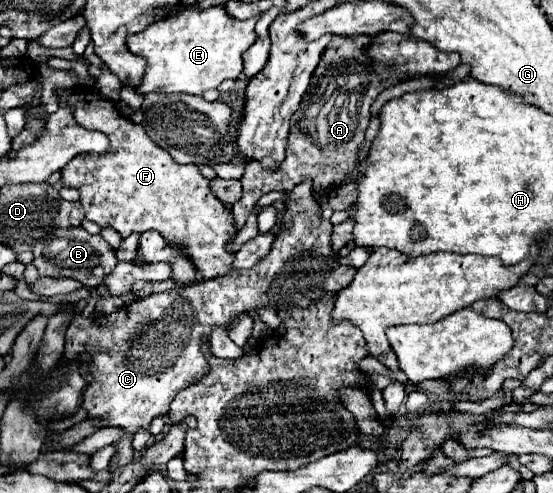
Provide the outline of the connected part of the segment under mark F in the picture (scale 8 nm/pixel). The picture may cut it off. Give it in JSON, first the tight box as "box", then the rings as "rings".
{"box":[54,88,236,278],"rings":[[[56,88],[54,90],[62,100],[60,106],[68,106],[74,114],[74,120],[84,128],[94,128],[98,132],[104,132],[110,138],[110,148],[106,154],[80,154],[74,160],[70,160],[62,170],[60,182],[64,186],[76,188],[80,192],[80,204],[86,212],[86,220],[96,222],[98,226],[114,228],[120,232],[122,238],[130,236],[132,232],[146,232],[146,230],[158,230],[170,244],[180,248],[190,256],[194,262],[198,274],[202,278],[216,278],[224,276],[232,268],[232,254],[226,252],[226,242],[236,234],[232,214],[230,210],[210,192],[208,180],[200,174],[198,166],[194,164],[178,164],[172,160],[164,148],[160,148],[156,142],[148,140],[148,134],[144,132],[144,126],[132,124],[132,120],[118,114],[114,102],[100,98],[92,88]]]}

